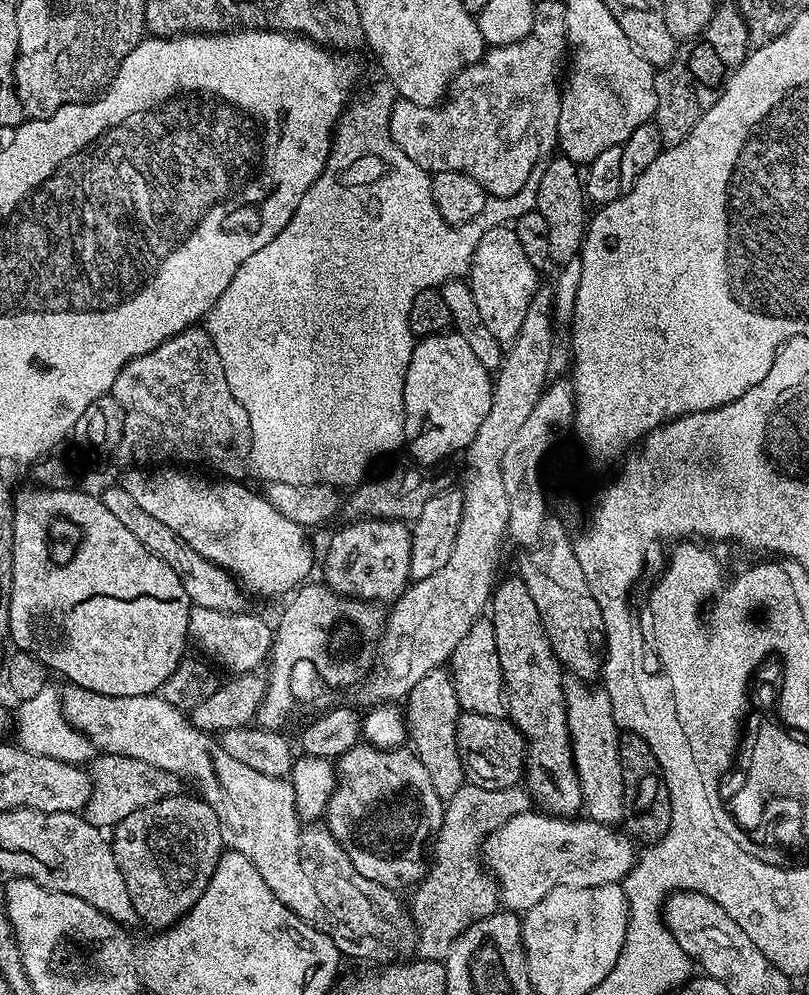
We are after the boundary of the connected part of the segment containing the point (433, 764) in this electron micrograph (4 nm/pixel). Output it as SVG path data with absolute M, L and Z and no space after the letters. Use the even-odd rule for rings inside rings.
M443 666L423 675L407 694L406 704L406 720L409 725L436 724L433 728L409 727L406 736L410 741L411 751L416 753L422 766L426 766L430 782L434 782L434 790L440 799L446 802L454 794L458 794L458 790L466 782L462 758L456 749L456 729L452 727L458 722L462 709L458 702L458 694L454 690L451 671ZM444 724L448 724L448 728Z

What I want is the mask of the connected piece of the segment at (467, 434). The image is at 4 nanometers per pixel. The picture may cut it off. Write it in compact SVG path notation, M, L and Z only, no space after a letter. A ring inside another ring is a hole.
M454 330L417 339L412 345L412 357L404 383L404 444L409 454L420 464L436 464L451 452L463 453L474 434L478 434L478 426L482 426L486 414L490 414L493 383L490 369L478 362L466 338Z

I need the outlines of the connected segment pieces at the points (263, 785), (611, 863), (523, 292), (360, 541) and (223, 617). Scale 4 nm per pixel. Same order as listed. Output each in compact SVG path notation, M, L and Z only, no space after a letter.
M75 686L65 687L60 692L60 705L64 716L77 730L84 733L96 750L110 756L126 758L142 758L142 762L150 762L150 766L158 766L158 770L170 770L170 774L179 776L181 781L196 784L199 799L206 801L210 810L218 814L220 833L225 849L230 852L241 852L262 874L262 882L270 886L273 894L289 908L298 918L324 932L334 942L341 957L353 956L360 962L370 962L370 952L376 948L386 934L368 930L366 922L358 916L366 914L366 908L384 904L385 889L380 885L362 878L358 870L354 870L352 858L331 832L321 831L320 856L315 852L316 844L308 832L300 829L302 817L296 810L296 789L287 779L258 774L250 766L244 765L220 745L219 739L201 731L192 725L191 719L180 712L170 702L166 702L159 694L151 696L107 696L91 692Z
M529 810L510 817L505 824L498 826L490 835L485 836L482 845L483 863L500 885L499 903L505 909L523 914L538 902L542 902L542 898L555 888L562 886L593 888L606 884L620 884L625 874L635 864L638 848L635 848L637 845L623 831L620 831L621 833L616 831L620 830L587 818L565 818L545 814L540 810Z
M518 242L508 248L504 246L484 248L484 262L478 260L478 249L475 249L472 254L472 264L474 270L467 271L466 283L472 290L474 303L478 305L478 314L482 314L482 322L494 339L511 342L526 318L532 293L537 291L538 270L532 265L530 258L526 258L526 253Z
M356 518L348 524L345 528L340 528L328 540L328 553L324 556L324 576L322 576L323 583L332 588L338 594L343 596L353 596L355 600L370 600L381 606L388 606L399 599L401 595L410 585L410 542L412 541L412 534L409 525L402 520L370 520L367 518Z
M192 606L188 610L188 635L193 645L201 648L203 655L213 665L222 667L228 674L255 672L269 659L272 651L274 628L251 610L223 612L206 610L206 606Z

